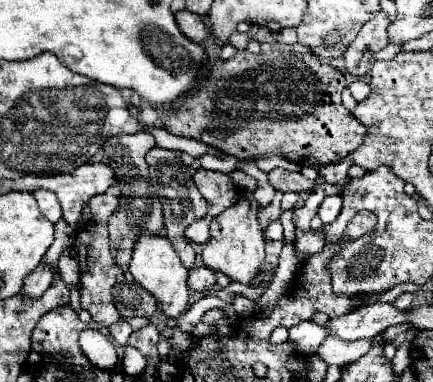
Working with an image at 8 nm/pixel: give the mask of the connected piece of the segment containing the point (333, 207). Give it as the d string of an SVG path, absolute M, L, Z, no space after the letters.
M334 195L334 197L328 197L322 201L320 209L318 209L318 217L322 219L324 225L328 223L334 223L338 213L340 213L340 207L342 207L342 197L340 195Z

